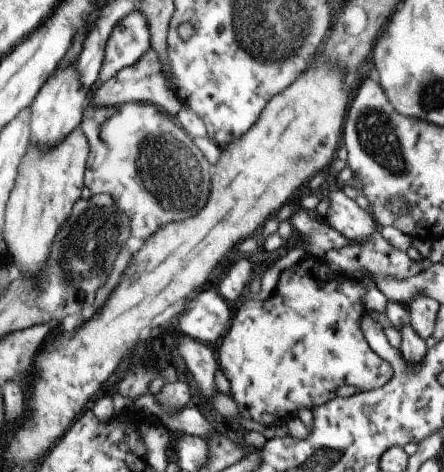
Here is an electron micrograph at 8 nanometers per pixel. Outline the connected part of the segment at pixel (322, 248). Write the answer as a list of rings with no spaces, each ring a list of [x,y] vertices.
[[[301,208],[290,216],[290,222],[301,234],[304,242],[304,252],[317,258],[328,250],[337,250],[349,244],[348,240],[329,225],[319,224],[315,218],[311,218],[306,210]]]

